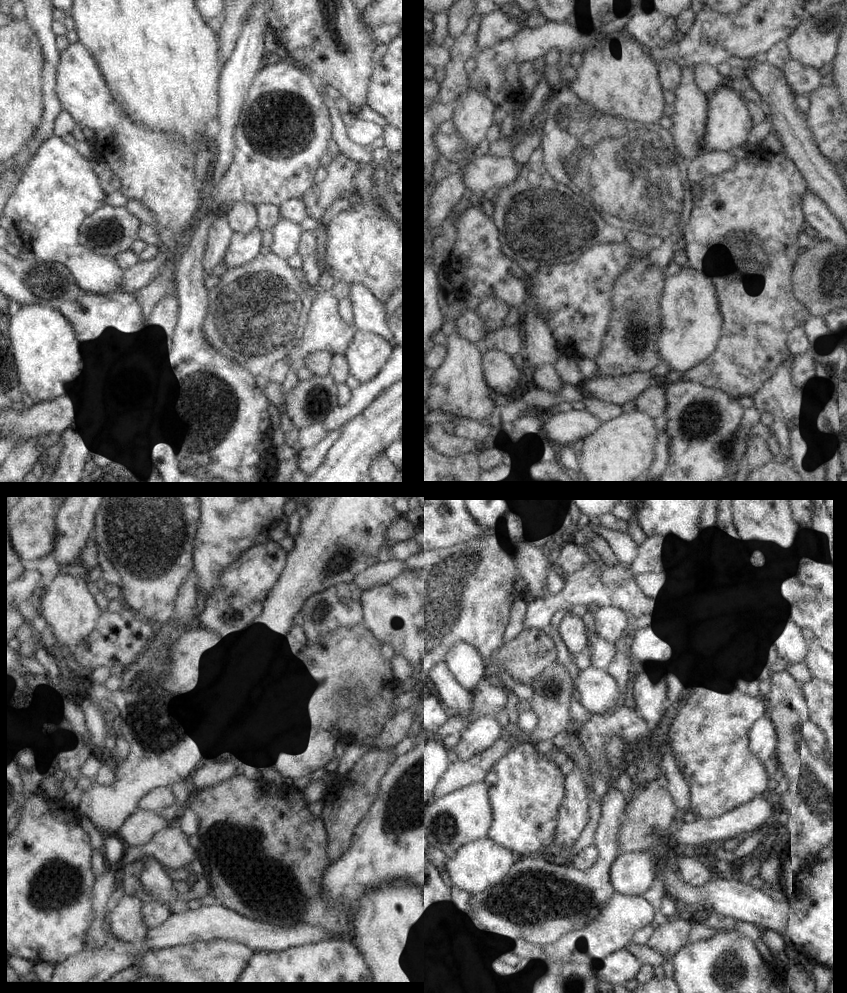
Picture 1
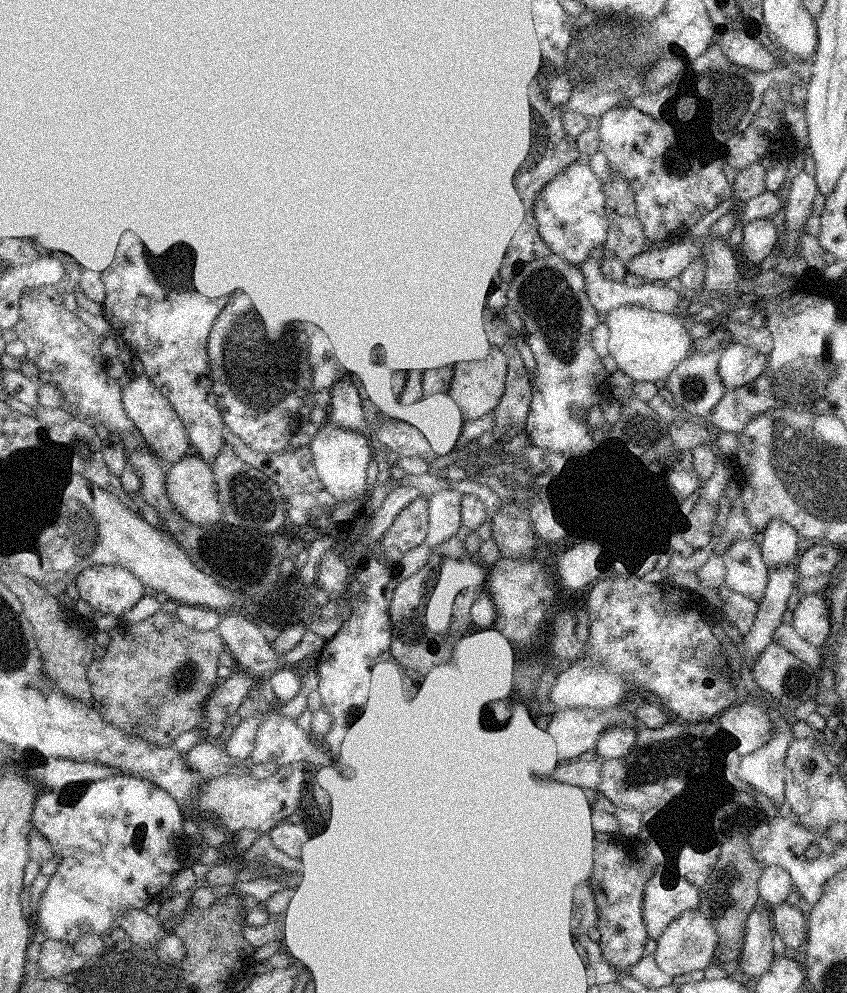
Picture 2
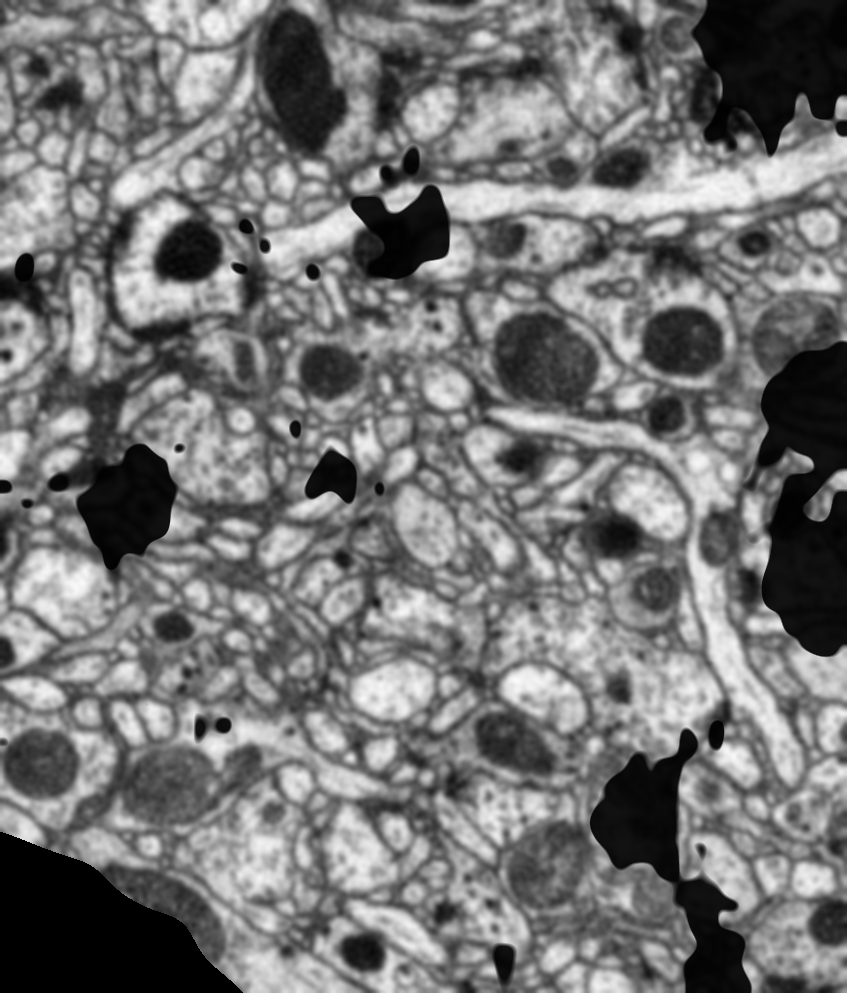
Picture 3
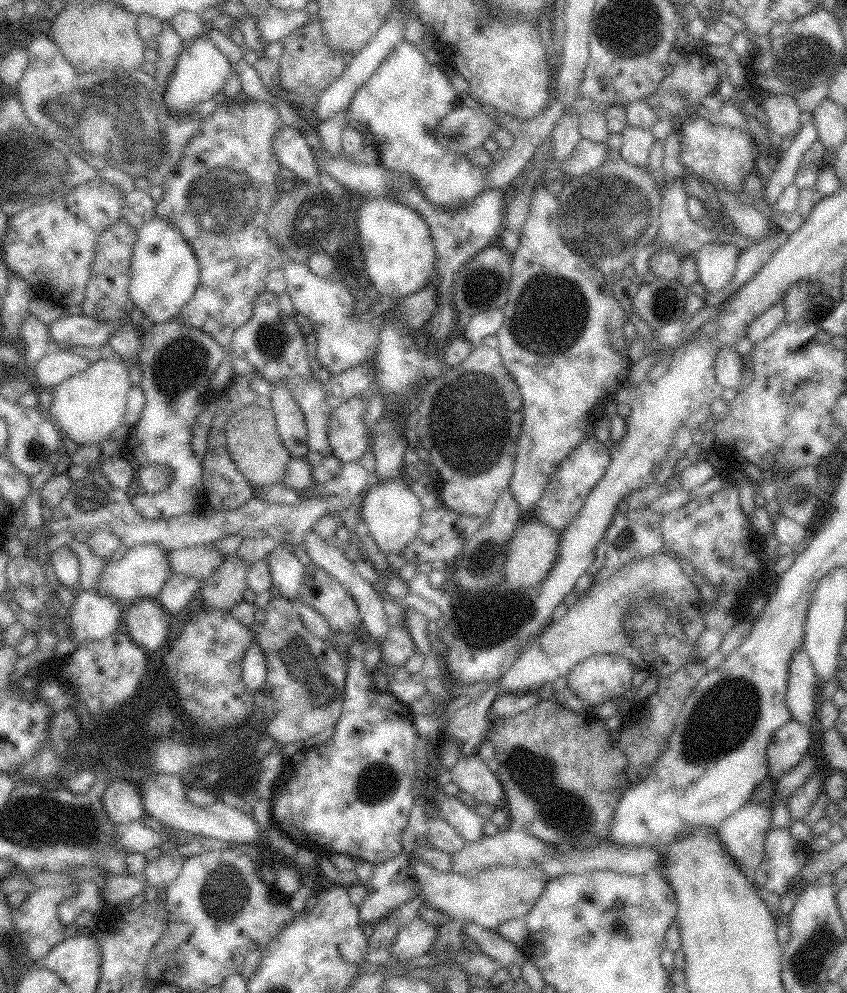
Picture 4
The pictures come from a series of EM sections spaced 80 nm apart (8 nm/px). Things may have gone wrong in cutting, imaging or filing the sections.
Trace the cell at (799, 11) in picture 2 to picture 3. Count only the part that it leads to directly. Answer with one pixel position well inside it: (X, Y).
(614, 990)

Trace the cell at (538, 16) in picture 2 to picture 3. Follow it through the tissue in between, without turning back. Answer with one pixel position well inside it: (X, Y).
(734, 758)

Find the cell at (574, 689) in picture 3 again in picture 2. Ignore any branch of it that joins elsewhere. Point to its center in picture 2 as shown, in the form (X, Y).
(570, 210)

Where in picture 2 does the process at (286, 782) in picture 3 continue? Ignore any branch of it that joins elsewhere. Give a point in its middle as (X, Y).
(738, 366)

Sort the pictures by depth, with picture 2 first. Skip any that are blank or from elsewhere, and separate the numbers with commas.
2, 4, 1, 3

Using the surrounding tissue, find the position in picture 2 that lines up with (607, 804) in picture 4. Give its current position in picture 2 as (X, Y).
(104, 715)

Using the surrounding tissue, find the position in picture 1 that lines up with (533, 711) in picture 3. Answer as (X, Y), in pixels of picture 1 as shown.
(674, 316)

